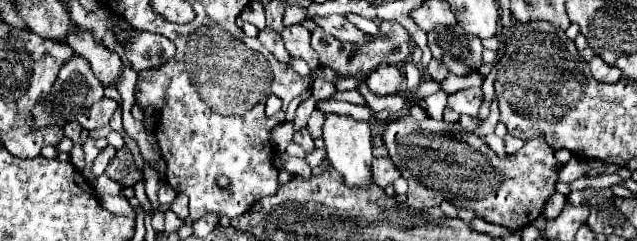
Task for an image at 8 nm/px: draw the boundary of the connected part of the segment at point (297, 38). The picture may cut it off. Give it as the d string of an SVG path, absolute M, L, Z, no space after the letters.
M295 24L295 26L287 26L283 32L281 32L281 38L285 42L285 48L287 52L293 56L293 58L303 58L311 70L319 68L319 58L315 54L315 50L311 48L309 44L309 36L311 32L307 28L303 28L301 24Z

